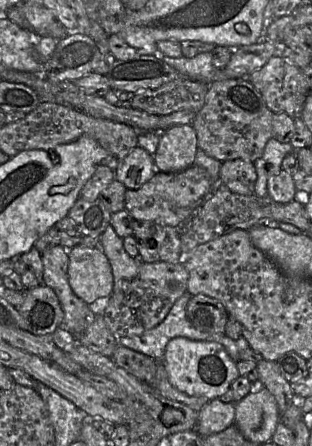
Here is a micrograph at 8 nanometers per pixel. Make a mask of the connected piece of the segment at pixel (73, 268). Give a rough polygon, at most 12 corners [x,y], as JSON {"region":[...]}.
{"region":[[99,247],[68,249],[68,280],[87,304],[109,298],[113,274]]}

